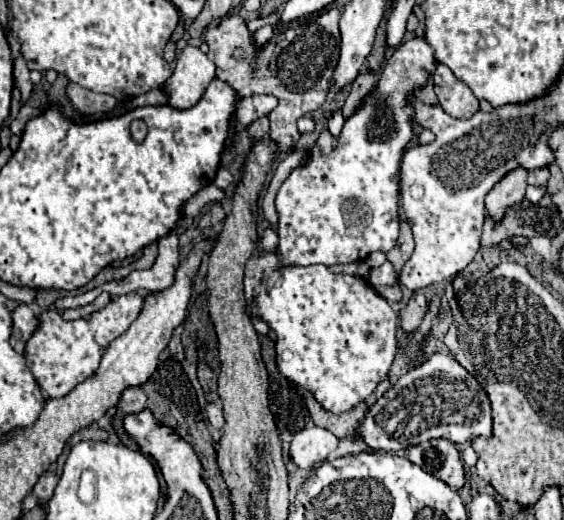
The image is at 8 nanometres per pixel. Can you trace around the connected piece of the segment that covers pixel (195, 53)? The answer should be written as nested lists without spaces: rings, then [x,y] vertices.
[[[188,45],[178,61],[176,69],[164,85],[168,103],[174,109],[190,109],[206,91],[206,85],[214,79],[214,63],[198,47]]]

